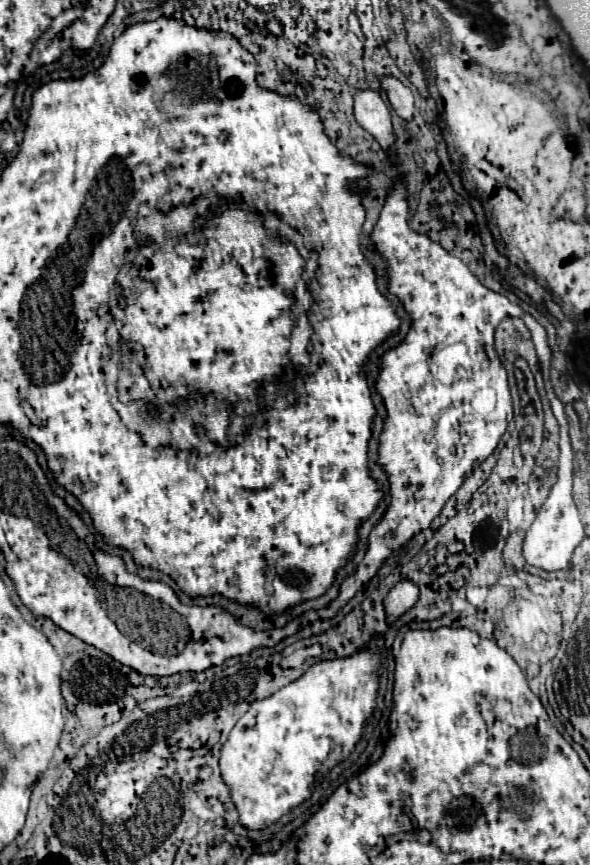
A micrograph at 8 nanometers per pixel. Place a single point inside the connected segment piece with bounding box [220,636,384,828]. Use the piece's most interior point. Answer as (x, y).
(271, 759)

